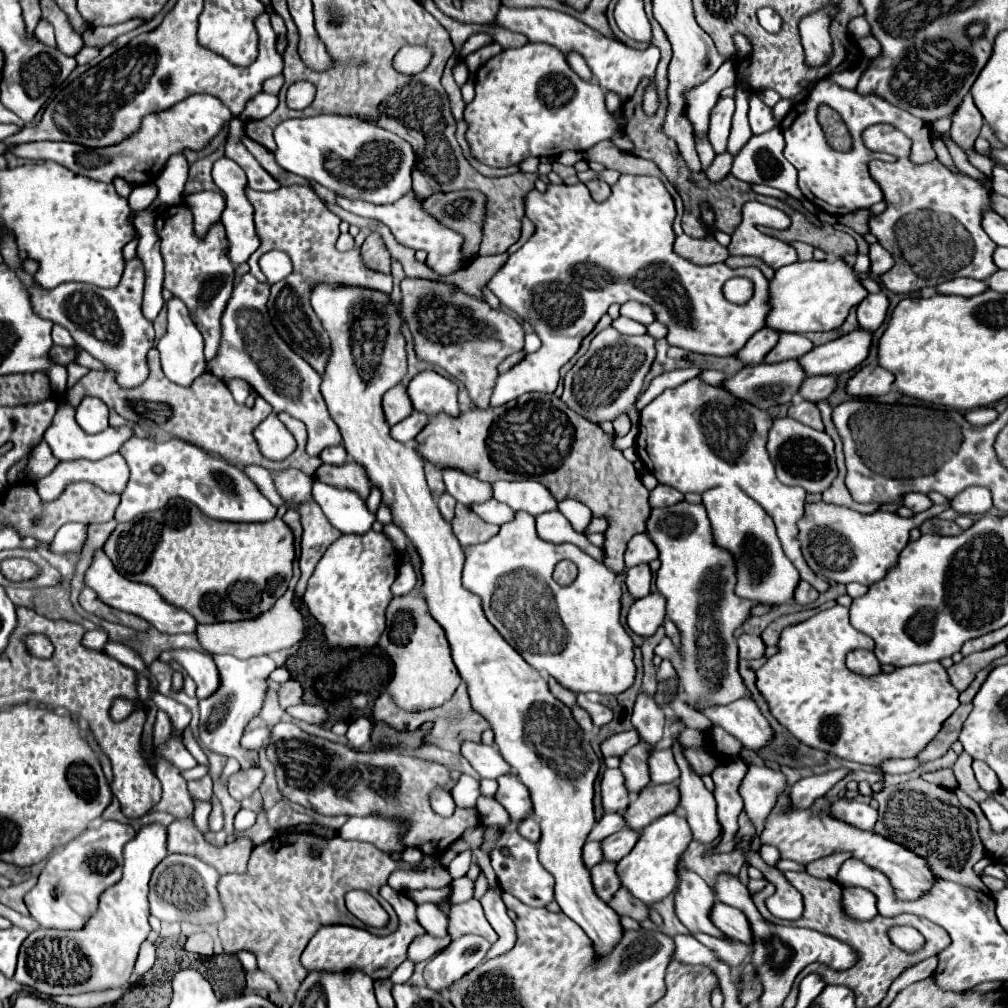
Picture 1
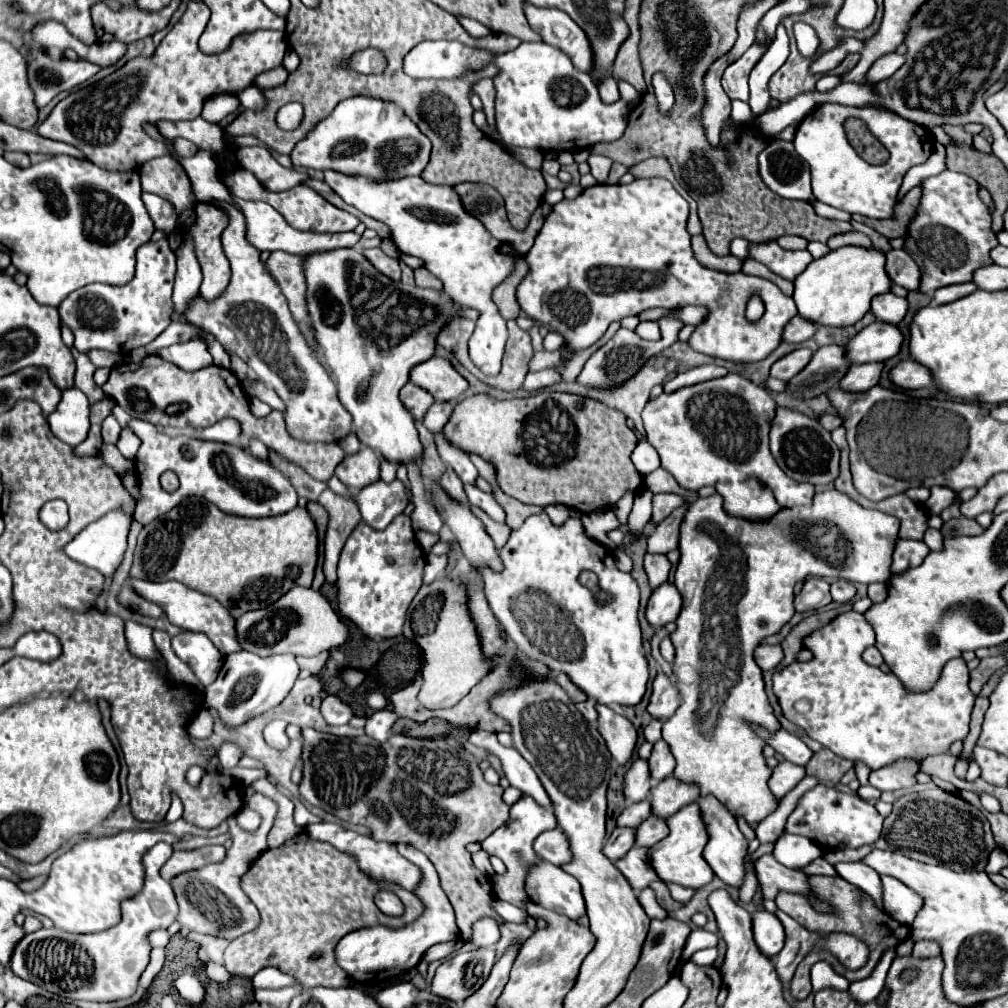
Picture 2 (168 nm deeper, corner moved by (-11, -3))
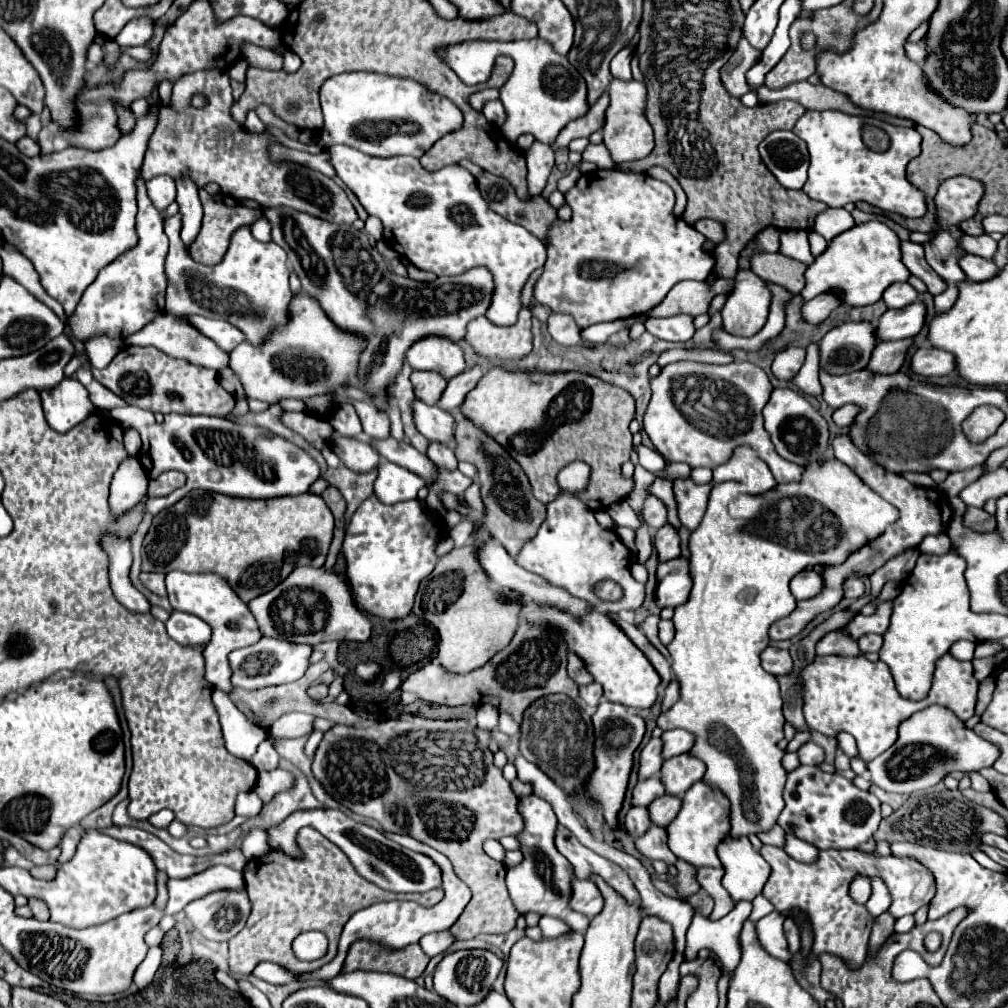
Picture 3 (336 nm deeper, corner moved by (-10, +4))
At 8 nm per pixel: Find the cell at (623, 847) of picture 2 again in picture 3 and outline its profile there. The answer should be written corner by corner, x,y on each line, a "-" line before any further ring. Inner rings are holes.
633,806
627,816
625,816
625,828
631,836
639,838
643,836
643,832
647,832
647,828
651,826
651,818
647,816
647,808
639,808
639,806

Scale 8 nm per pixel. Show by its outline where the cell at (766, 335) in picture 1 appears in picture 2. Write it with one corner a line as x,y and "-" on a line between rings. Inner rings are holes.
794,317
788,321
788,325
784,327
784,335
782,335
782,343
802,343
806,339
810,339
816,331
816,325
802,319
802,317

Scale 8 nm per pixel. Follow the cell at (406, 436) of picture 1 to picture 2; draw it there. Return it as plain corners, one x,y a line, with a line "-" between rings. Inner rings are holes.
436,401
436,403
428,409
428,413
424,415
424,419
422,419
424,427
426,427
430,433
436,435
436,431
442,431
442,427
448,423
452,409
454,409
454,403
438,403
438,401

